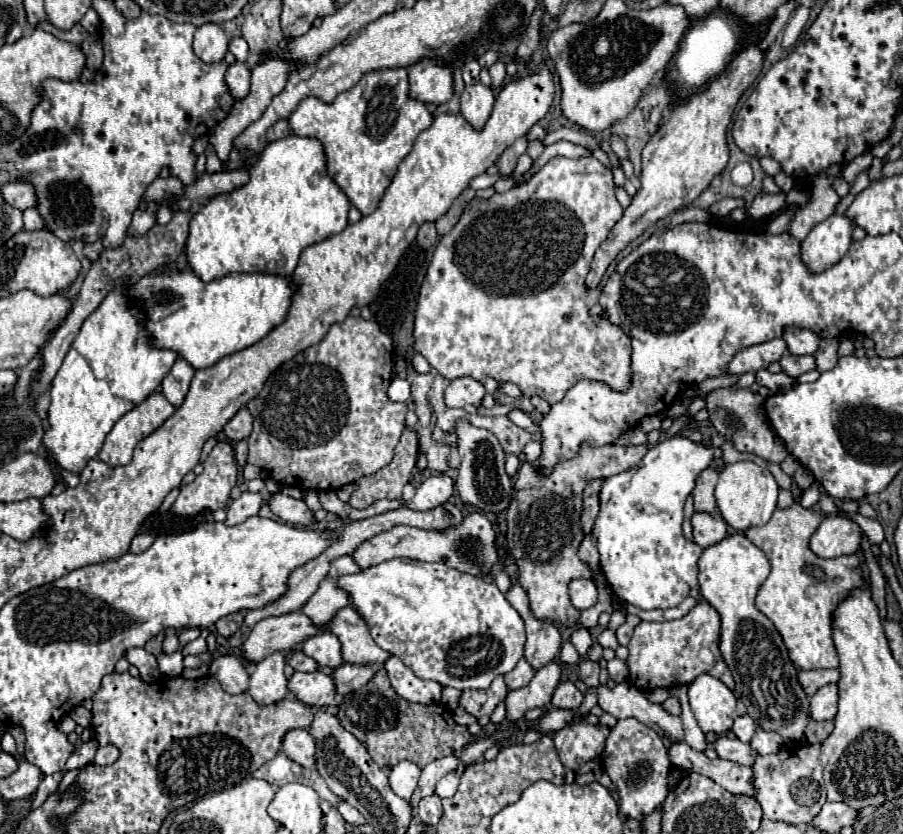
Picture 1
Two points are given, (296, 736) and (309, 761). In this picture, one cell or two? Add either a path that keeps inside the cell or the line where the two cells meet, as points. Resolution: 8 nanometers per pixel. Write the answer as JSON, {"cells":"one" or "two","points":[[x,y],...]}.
{"cells":"one","points":[[295,750],[307,761]]}

